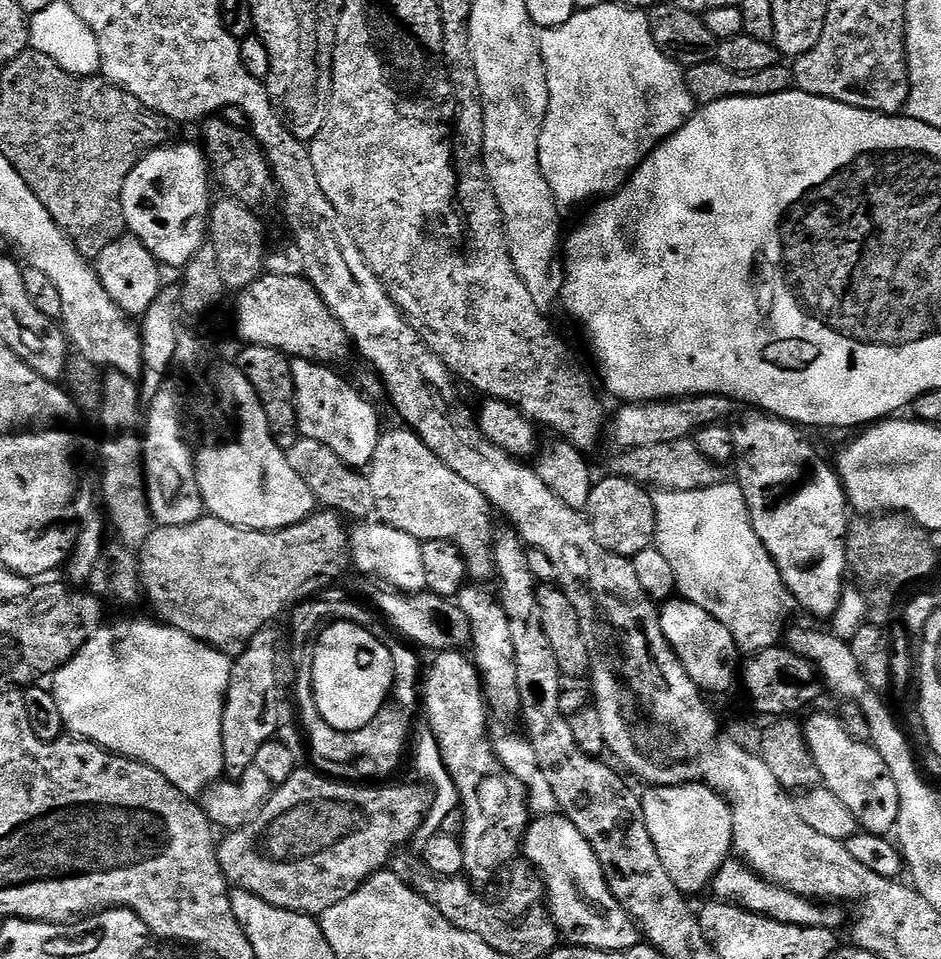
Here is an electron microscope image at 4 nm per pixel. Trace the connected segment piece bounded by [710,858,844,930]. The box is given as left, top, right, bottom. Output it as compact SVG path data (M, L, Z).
M730 858L722 867L716 871L710 883L712 896L719 898L729 904L738 904L749 912L761 912L778 922L786 922L794 926L814 926L815 928L831 928L840 930L844 924L844 916L839 912L839 907L825 906L806 896L799 896L790 890L781 888L779 884L771 884L764 877L759 876L756 871L748 867L739 858Z

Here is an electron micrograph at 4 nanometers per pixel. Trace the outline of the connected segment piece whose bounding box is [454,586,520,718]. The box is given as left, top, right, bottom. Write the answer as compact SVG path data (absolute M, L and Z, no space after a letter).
M465 586L454 598L454 603L460 607L462 614L466 614L466 622L470 622L470 656L480 674L480 687L487 711L496 716L519 717L518 678L514 670L514 646L511 645L506 610L502 610L499 599L493 593L491 596L484 586Z

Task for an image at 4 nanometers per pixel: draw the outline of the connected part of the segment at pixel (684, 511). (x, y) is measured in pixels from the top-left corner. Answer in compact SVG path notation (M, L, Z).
M729 482L689 492L660 490L653 495L652 501L656 511L654 546L662 554L662 558L670 562L670 570L674 570L677 593L683 599L694 602L694 606L702 606L702 610L706 610L710 618L718 618L718 622L722 622L722 626L730 630L730 638L734 638L741 653L751 654L777 647L785 635L784 619L794 609L794 601L788 593L788 587L782 582L778 566L774 566L758 534L754 534L746 498L739 484Z

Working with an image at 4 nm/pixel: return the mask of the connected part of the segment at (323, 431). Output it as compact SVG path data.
M292 360L292 377L294 378L294 390L296 391L296 413L298 414L298 432L300 436L314 438L314 442L322 442L322 446L330 446L338 458L342 458L344 464L357 470L367 469L374 458L374 450L378 450L380 433L380 416L370 401L364 400L364 396L356 388L351 388L342 377L331 367L317 364L314 360Z

